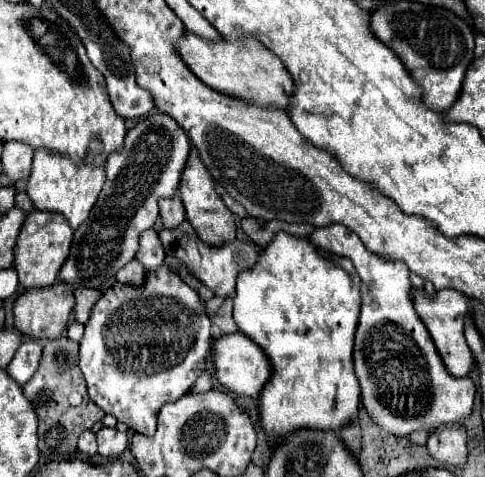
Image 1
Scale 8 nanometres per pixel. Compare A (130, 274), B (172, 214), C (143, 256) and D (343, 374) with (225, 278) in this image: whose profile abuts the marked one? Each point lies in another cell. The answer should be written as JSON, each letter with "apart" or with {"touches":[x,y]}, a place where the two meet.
{"A":"apart","B":{"touches":[176,226]},"C":{"touches":[161,244]},"D":{"touches":[243,271]}}

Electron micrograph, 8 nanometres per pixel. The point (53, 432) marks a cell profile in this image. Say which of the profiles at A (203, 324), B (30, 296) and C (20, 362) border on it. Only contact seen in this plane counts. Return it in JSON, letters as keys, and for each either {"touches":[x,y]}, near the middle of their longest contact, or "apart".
{"A":{"touches":[85,382]},"B":{"touches":[54,338]},"C":{"touches":[38,364]}}

